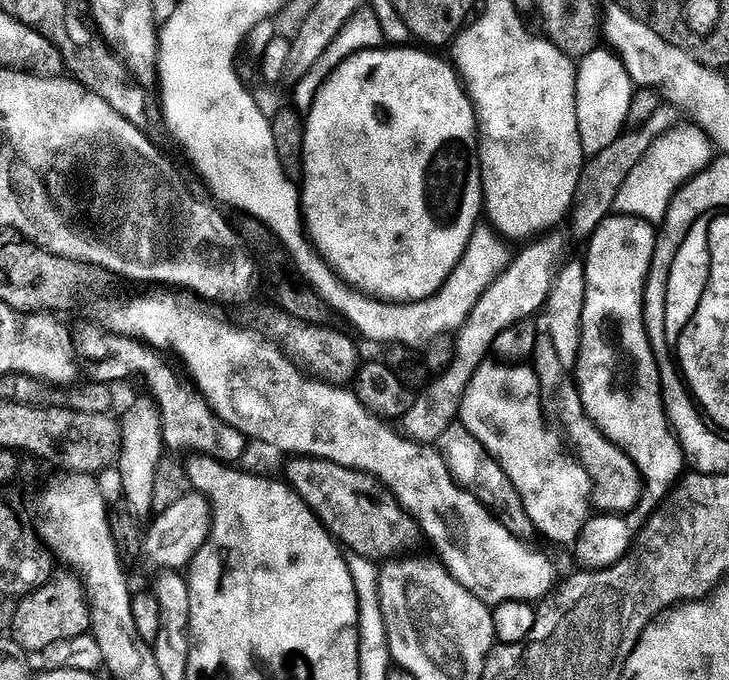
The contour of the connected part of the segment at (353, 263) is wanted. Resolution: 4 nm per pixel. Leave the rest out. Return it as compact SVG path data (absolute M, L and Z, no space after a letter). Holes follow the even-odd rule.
M383 46L360 52L348 60L342 62L336 70L330 74L318 90L313 100L313 106L306 113L308 125L304 128L304 188L302 184L302 220L308 224L307 237L313 249L322 255L335 272L348 284L371 294L378 300L389 301L395 305L417 304L421 300L427 300L447 282L448 276L459 264L463 252L470 242L470 236L475 230L476 224L481 223L484 203L484 185L480 178L480 165L478 163L478 125L472 102L468 98L465 85L462 83L455 67L451 63L444 66L432 60L424 59L424 50L412 50L412 47ZM328 128L368 128L376 140L384 140L384 144L376 144L376 148L368 148L368 152L376 152L376 156L368 156L368 167L364 167L364 156L356 156L354 160L348 157L347 149L338 150L335 154L328 154L328 144L324 144L324 136L328 136ZM456 164L475 164L472 170L450 170L456 168ZM436 178L470 178L470 180L436 180ZM436 182L470 182L466 206L462 212L460 222L452 230L444 230L436 224Z

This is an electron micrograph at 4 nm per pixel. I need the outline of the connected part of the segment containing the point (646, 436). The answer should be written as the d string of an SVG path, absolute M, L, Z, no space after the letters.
M612 214L606 217L603 222L590 234L588 250L584 254L585 266L585 302L583 316L581 320L581 346L579 356L574 367L574 375L576 374L576 393L581 399L581 404L585 413L589 417L593 426L597 427L609 441L621 448L634 462L635 468L642 475L644 483L644 495L640 503L637 505L636 514L639 519L645 520L651 516L657 508L660 507L660 502L668 496L668 493L676 486L677 482L683 477L684 464L686 468L686 457L683 453L679 441L672 433L671 427L667 420L667 413L664 411L663 402L661 400L660 374L654 362L654 356L651 345L649 343L649 329L645 326L644 320L644 294L645 284L648 281L650 266L653 262L654 250L656 249L657 229L647 220L638 219L636 216L622 216Z

